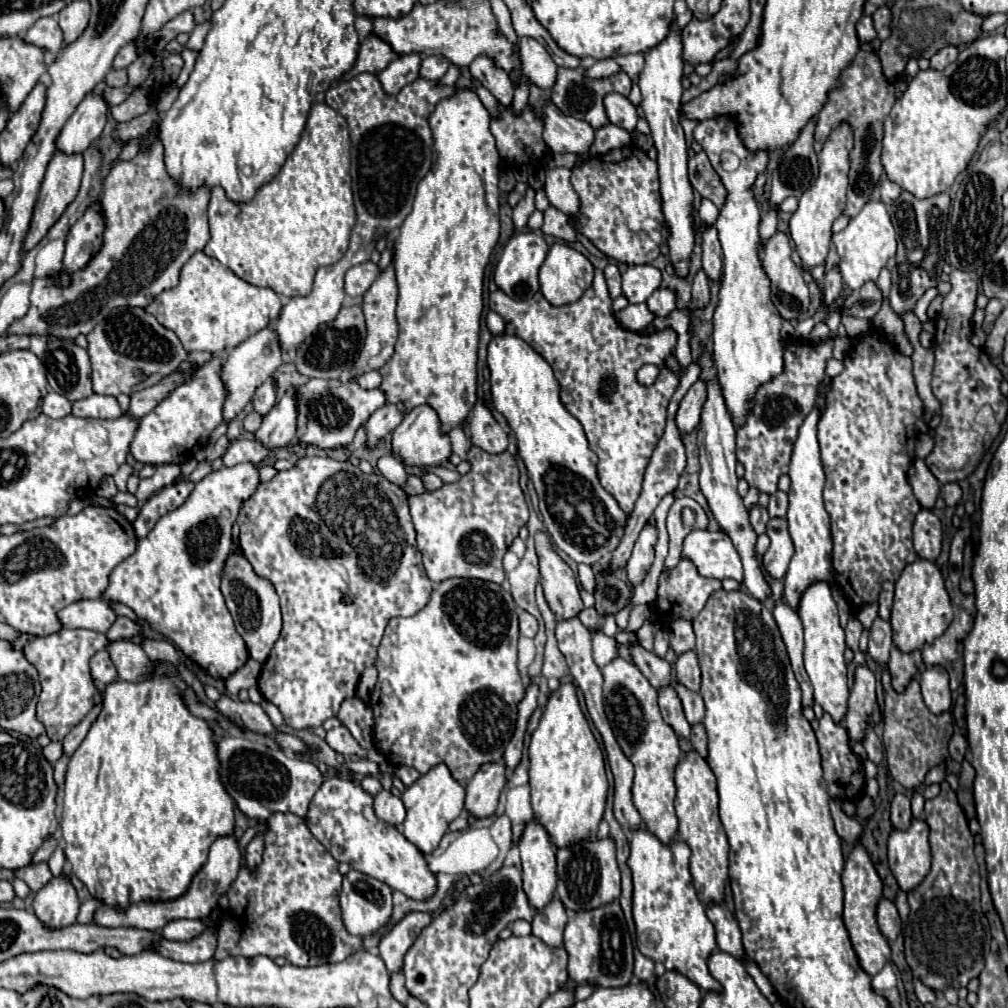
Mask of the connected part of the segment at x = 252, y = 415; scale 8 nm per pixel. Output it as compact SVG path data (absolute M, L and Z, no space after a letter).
M250 411L246 417L244 417L244 429L250 431L250 433L256 433L258 427L262 423L262 415L256 413L256 411Z

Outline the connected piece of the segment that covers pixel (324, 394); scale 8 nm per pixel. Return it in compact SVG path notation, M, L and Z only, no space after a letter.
M310 379L298 389L298 433L296 437L304 443L316 445L324 451L342 449L352 439L356 429L366 423L366 419L384 405L386 397L382 389L366 391L356 381L340 379Z

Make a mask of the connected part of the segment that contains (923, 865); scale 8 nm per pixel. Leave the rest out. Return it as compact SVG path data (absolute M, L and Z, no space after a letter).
M914 819L908 831L894 829L888 839L888 867L902 891L914 889L930 869L928 825Z

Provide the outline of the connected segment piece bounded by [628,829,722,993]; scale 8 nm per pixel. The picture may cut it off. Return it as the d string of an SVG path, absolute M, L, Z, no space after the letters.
M638 829L632 833L630 859L634 879L634 921L636 943L642 955L662 963L668 971L678 971L702 991L722 993L722 985L708 971L708 957L716 949L714 925L706 917L706 905L698 901L690 875L690 849L680 839L670 845L660 843L650 831Z

